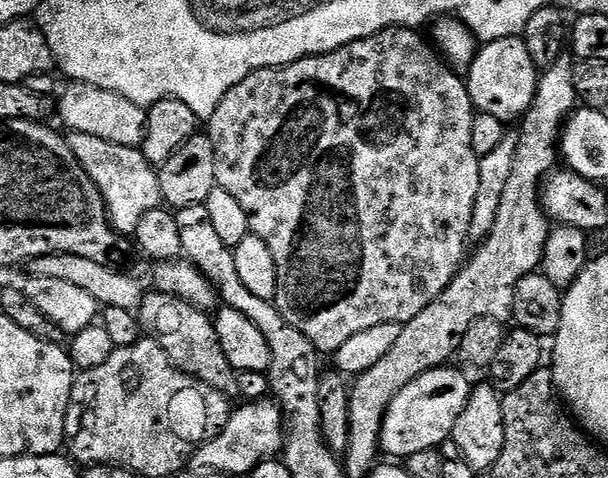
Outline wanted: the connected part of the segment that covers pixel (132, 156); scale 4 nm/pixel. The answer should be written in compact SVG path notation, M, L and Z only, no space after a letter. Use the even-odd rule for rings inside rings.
M73 131L67 133L66 139L86 174L90 174L94 186L98 186L108 208L108 221L117 232L135 233L138 222L142 222L150 210L161 207L159 171L145 158L140 148L114 146L114 142L106 142L106 138Z

